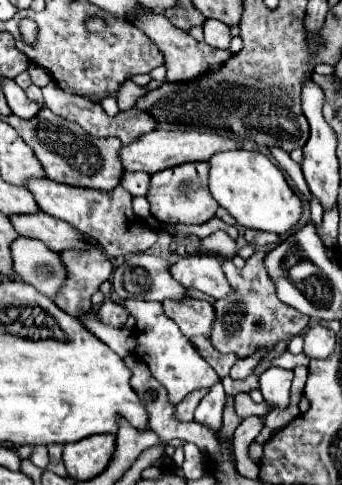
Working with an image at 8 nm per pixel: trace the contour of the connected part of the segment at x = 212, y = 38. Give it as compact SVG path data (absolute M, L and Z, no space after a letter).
M205 20L203 24L203 30L205 30L205 42L213 48L223 48L227 50L229 48L229 42L231 42L231 32L229 32L229 26L219 22L219 20Z

